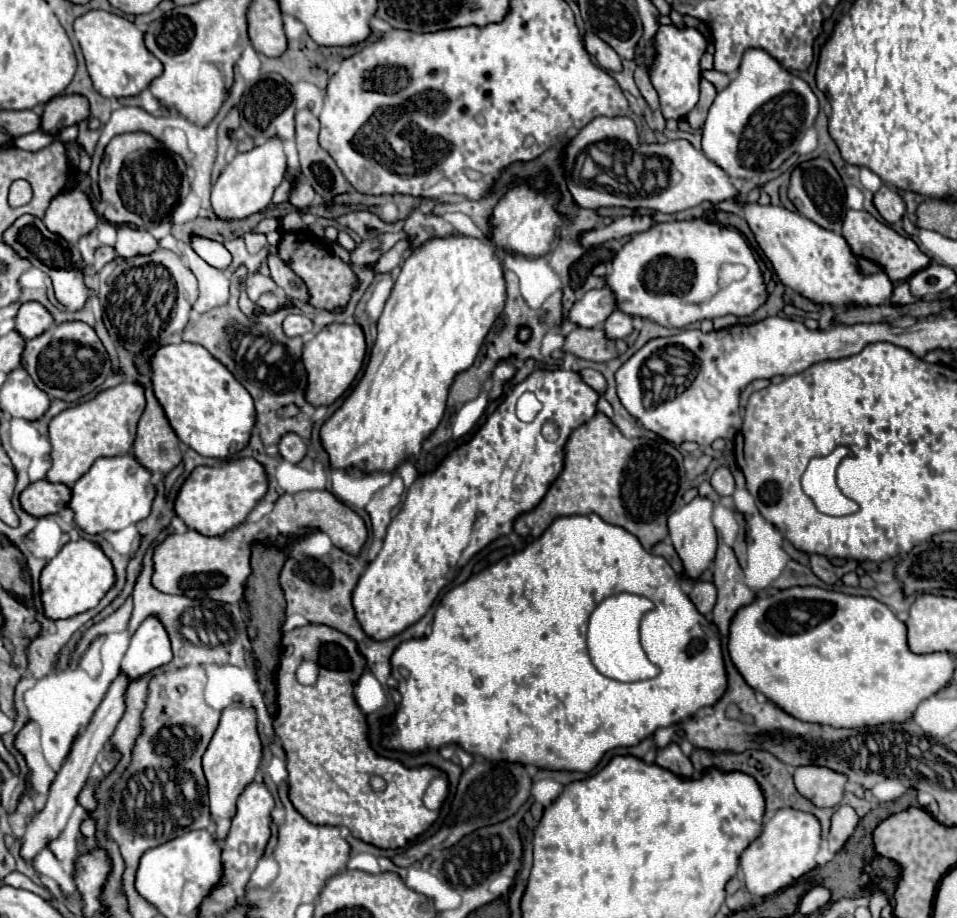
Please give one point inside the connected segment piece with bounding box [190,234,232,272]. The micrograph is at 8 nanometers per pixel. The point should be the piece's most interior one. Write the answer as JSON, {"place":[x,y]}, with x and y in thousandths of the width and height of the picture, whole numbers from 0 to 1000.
{"place":[222,275]}

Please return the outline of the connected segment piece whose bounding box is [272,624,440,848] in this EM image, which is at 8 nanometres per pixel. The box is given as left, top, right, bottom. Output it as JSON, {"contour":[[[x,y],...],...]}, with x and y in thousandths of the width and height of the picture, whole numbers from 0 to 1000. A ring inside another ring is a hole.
{"contour":[[[322,680],[318,684],[303,686],[295,693],[293,704],[297,706],[290,728],[288,728],[288,780],[284,784],[286,800],[293,804],[297,821],[299,821],[299,839],[301,839],[301,869],[307,880],[326,898],[343,898],[343,900],[362,900],[370,913],[385,917],[393,924],[420,924],[435,911],[439,911],[449,898],[458,891],[458,885],[447,882],[441,876],[441,865],[447,858],[449,850],[460,843],[460,839],[451,834],[441,837],[422,837],[418,830],[408,826],[397,826],[387,815],[382,806],[382,782],[374,773],[368,745],[380,732],[380,717],[372,708],[372,702],[362,691],[336,682]],[[316,719],[326,719],[332,723],[332,743],[326,747],[318,747],[309,739],[309,730]],[[389,843],[397,843],[403,850],[401,863],[389,863],[385,856],[385,847]]]}

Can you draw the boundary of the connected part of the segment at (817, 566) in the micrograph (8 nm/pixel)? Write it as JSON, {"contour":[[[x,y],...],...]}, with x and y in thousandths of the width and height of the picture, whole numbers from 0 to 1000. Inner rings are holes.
{"contour":[[[848,603],[846,606],[846,614],[848,614],[848,623],[861,632],[863,636],[871,636],[876,634],[882,625],[893,622],[898,613],[893,610],[886,610],[881,617],[871,617],[863,606],[857,603]]]}

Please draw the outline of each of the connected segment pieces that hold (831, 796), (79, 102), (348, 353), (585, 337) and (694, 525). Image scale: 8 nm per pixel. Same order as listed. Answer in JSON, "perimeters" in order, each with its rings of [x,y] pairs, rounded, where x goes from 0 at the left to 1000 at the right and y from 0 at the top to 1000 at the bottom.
{"perimeters":[[[[836,834],[830,841],[832,861],[855,880],[876,878],[884,856],[884,845],[857,834]]],[[[59,105],[54,107],[42,126],[42,142],[48,146],[61,146],[63,142],[82,135],[92,129],[92,109],[88,105]]],[[[345,353],[343,357],[334,359],[326,370],[318,375],[316,383],[316,397],[322,407],[322,418],[318,429],[320,436],[326,442],[345,442],[370,416],[372,407],[378,401],[380,386],[382,386],[382,373],[380,373],[380,362],[374,353]]],[[[600,357],[591,364],[587,381],[608,392],[633,394],[646,390],[654,381],[654,373],[635,370],[627,357]]],[[[727,540],[721,549],[717,549],[715,553],[711,553],[698,564],[700,588],[713,610],[715,627],[721,632],[729,632],[731,625],[744,614],[746,603],[748,603],[748,577],[742,562],[744,562],[744,547],[740,542]]]]}

